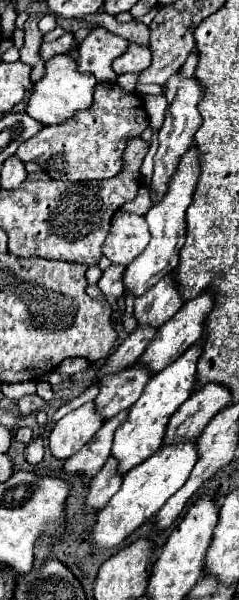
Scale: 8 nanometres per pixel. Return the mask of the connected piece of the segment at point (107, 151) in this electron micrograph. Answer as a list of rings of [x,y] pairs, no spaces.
[[[116,82],[96,84],[94,104],[86,110],[74,114],[66,122],[58,126],[46,126],[30,140],[18,146],[18,158],[26,162],[40,164],[50,178],[56,180],[100,180],[112,178],[122,170],[122,154],[126,140],[132,136],[140,136],[148,126],[148,116],[144,112],[144,100],[132,92],[126,94]]]

